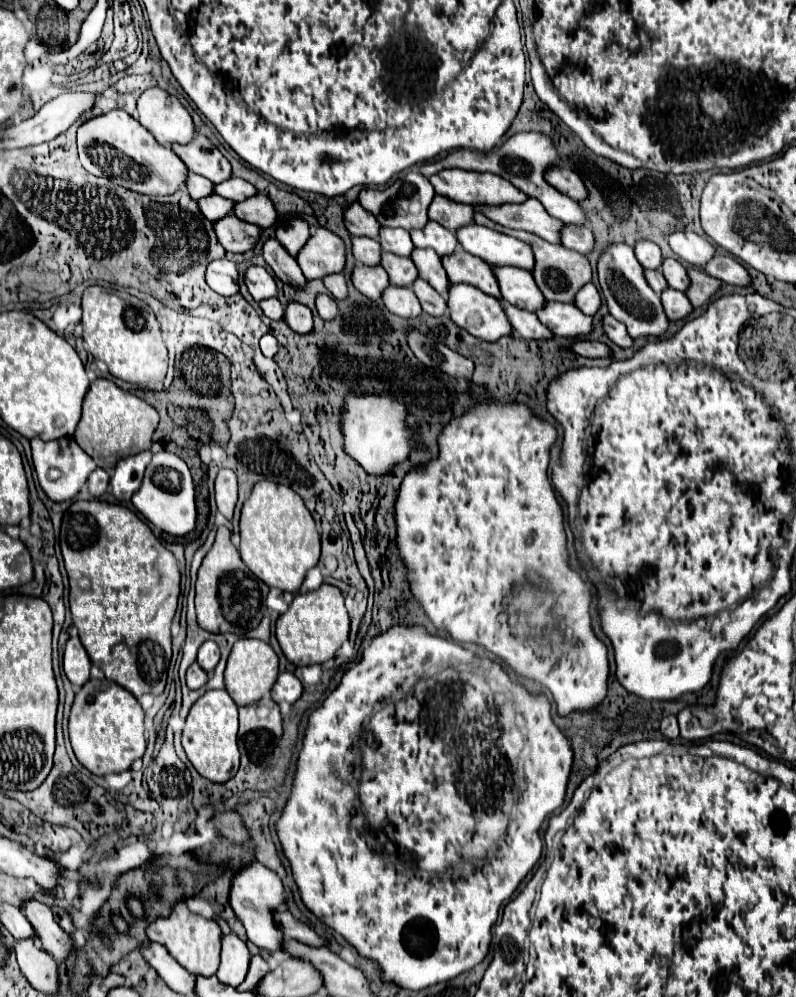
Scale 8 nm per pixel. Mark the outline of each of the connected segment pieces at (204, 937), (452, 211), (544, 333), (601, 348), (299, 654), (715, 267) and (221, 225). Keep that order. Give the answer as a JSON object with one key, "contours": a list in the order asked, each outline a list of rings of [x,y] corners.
{"contours":[[[[178,902],[168,918],[158,918],[156,922],[150,924],[146,930],[148,938],[152,942],[158,942],[168,948],[170,956],[188,972],[198,974],[198,976],[212,976],[218,966],[220,966],[220,940],[222,940],[222,930],[216,920],[206,920],[200,914],[194,914],[188,910],[184,902]]],[[[434,196],[428,216],[430,220],[442,224],[446,230],[456,232],[458,228],[474,222],[474,208],[468,204],[456,204],[446,196]]],[[[504,304],[504,310],[508,312],[512,328],[516,328],[516,334],[520,334],[526,340],[548,340],[554,334],[538,320],[536,314],[520,312],[520,308],[512,308],[512,304]]],[[[580,340],[572,344],[572,350],[578,352],[580,356],[588,356],[588,358],[610,358],[612,350],[608,344],[602,342],[592,342],[592,340]]],[[[322,584],[318,590],[298,594],[288,610],[276,622],[276,638],[288,662],[294,666],[324,664],[334,658],[336,650],[348,640],[350,616],[344,606],[342,592],[332,584]]],[[[716,256],[712,262],[706,264],[704,270],[710,276],[714,276],[726,284],[734,284],[734,286],[750,286],[752,284],[748,270],[730,256]]],[[[232,212],[224,218],[220,218],[218,222],[214,222],[214,230],[216,230],[220,244],[228,252],[248,252],[248,250],[252,250],[258,244],[260,232],[262,232],[260,226],[246,222],[246,220],[240,220]]]]}

